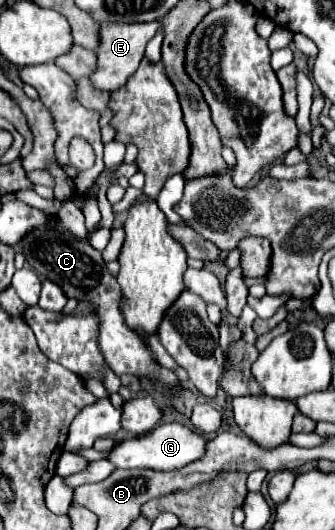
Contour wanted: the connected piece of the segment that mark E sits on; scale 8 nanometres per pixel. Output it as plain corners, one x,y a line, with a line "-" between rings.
104,22
100,24
100,44
96,50
98,56
98,64
96,70
90,74
90,82
96,90
118,90
140,66
140,60
144,56
144,48
148,44
148,40
158,32
160,22
144,22
144,24
126,24
126,26
118,26
114,22

